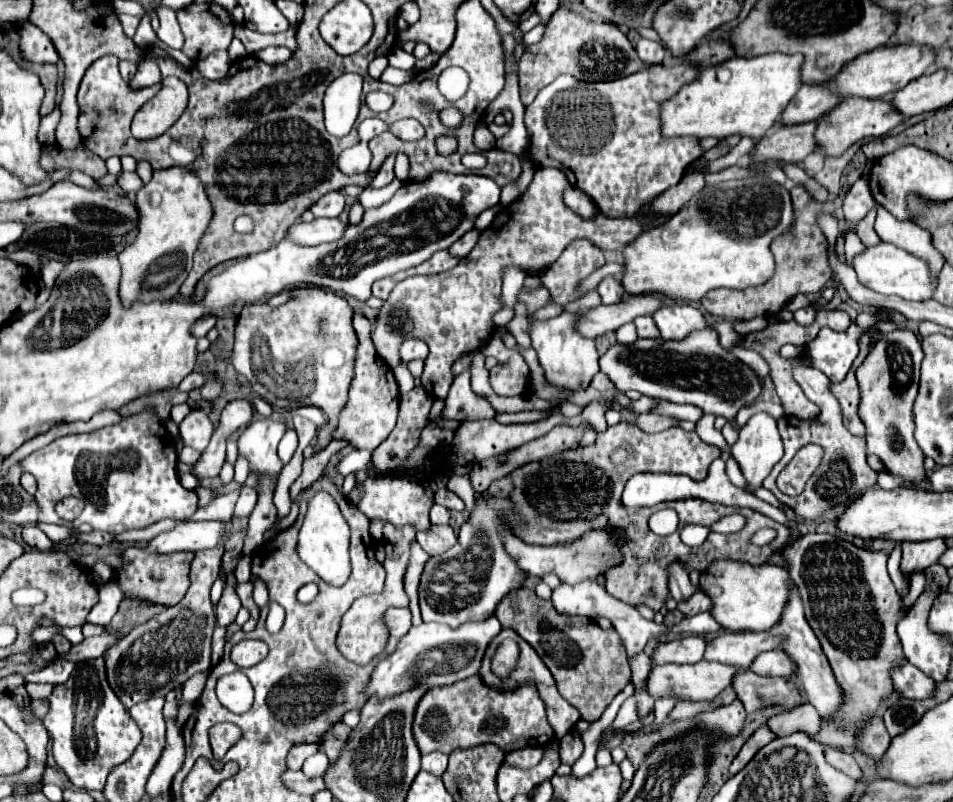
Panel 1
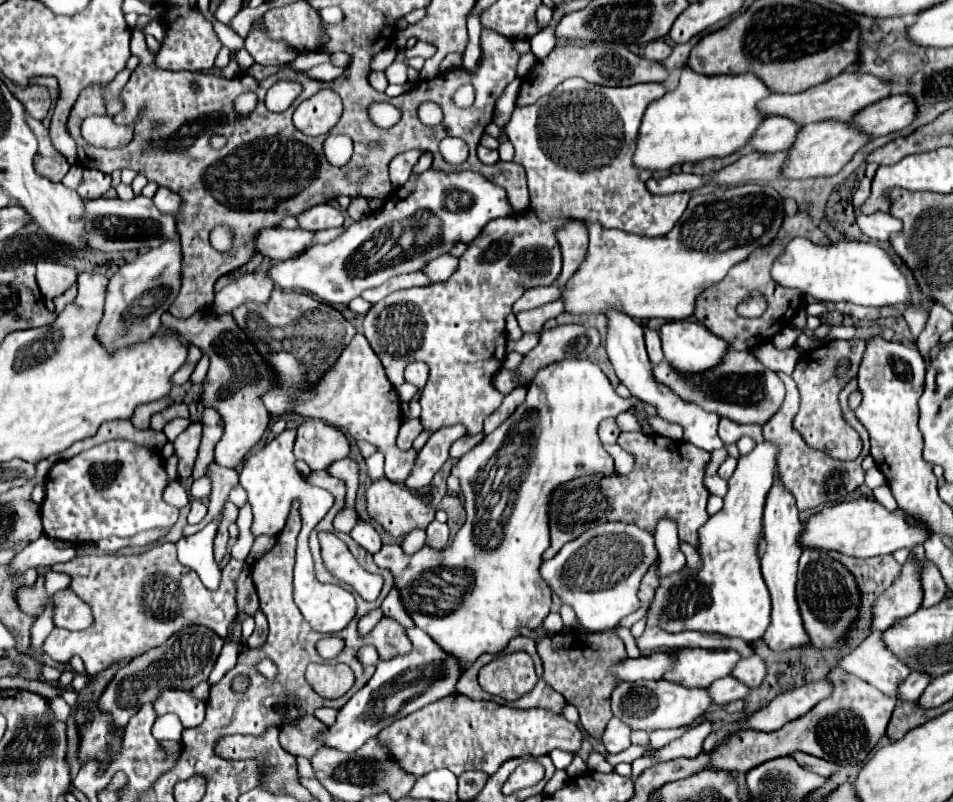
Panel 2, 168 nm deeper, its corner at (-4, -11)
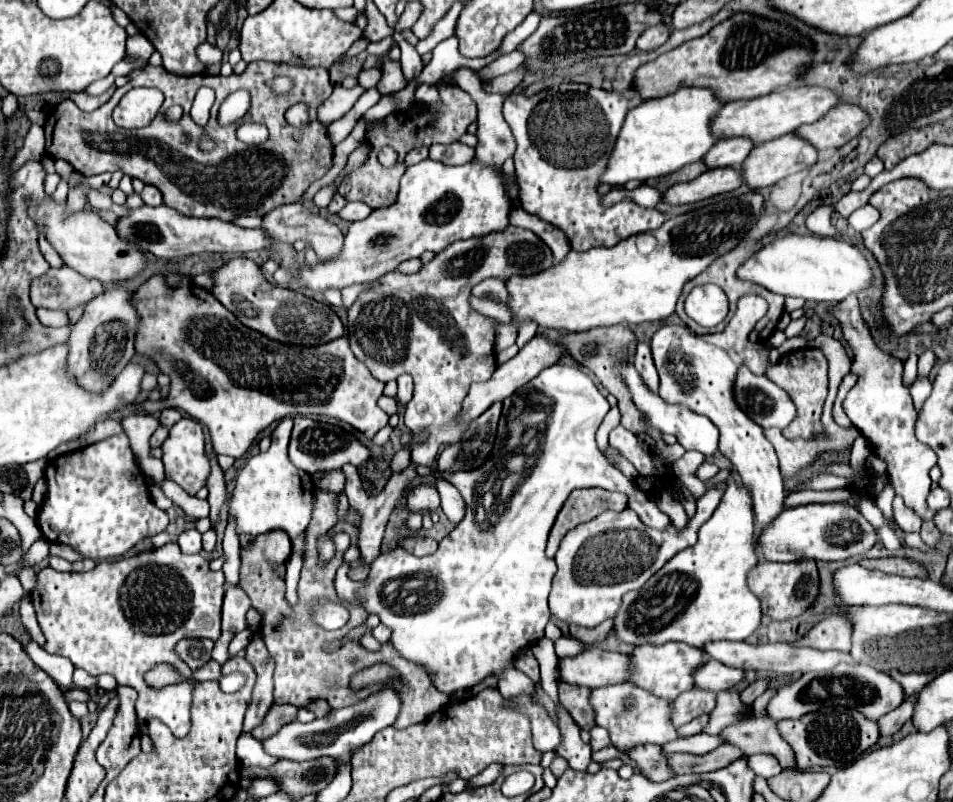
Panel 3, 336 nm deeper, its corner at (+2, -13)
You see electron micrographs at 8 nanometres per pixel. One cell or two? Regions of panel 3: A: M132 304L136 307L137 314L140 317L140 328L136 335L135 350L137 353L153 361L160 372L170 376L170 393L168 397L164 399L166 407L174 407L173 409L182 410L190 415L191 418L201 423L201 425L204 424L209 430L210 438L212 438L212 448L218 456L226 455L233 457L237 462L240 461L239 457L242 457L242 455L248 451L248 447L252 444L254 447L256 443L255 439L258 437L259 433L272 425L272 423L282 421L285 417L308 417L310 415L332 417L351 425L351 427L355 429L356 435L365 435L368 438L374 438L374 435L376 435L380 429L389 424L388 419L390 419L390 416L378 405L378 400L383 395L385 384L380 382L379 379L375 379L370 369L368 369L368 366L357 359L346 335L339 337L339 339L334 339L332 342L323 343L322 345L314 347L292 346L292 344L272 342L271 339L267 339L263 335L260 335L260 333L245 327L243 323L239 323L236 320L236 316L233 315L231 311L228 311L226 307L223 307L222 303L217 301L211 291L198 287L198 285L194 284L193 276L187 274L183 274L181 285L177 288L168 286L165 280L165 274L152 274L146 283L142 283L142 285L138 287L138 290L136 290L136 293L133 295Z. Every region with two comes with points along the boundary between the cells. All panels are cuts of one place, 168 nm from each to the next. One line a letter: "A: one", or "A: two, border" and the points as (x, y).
A: one

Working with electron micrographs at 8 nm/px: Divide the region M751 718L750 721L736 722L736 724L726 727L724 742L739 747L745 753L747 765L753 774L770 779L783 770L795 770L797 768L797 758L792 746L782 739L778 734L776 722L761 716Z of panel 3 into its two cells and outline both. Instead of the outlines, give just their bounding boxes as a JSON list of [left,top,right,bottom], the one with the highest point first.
[[724,716,797,770],[746,754,783,780]]

